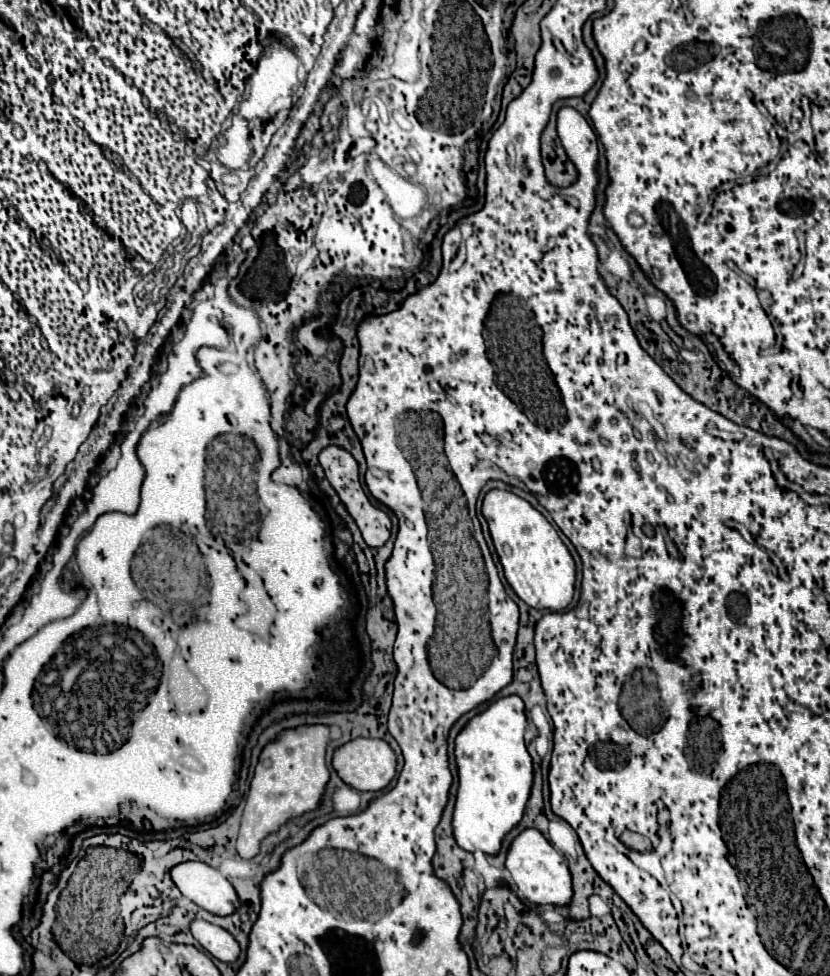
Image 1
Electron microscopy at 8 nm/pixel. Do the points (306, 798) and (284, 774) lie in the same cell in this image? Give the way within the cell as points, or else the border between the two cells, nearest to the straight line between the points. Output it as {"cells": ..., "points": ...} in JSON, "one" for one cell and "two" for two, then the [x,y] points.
{"cells":"one","points":[[299,784]]}

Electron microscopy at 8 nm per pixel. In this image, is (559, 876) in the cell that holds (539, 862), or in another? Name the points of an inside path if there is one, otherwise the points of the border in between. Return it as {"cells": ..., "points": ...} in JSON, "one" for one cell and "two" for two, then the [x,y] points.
{"cells":"one","points":[[550,865]]}

